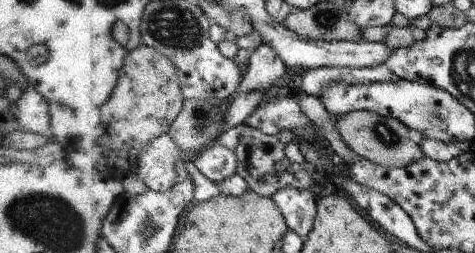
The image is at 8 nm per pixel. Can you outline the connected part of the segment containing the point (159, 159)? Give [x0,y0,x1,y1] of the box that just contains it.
[137,133,181,192]

